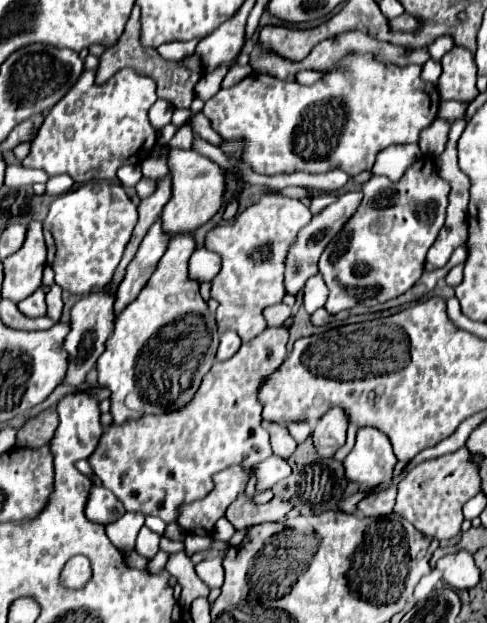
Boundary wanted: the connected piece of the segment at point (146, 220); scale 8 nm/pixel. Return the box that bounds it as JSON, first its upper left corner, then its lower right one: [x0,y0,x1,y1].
[105,176,171,294]

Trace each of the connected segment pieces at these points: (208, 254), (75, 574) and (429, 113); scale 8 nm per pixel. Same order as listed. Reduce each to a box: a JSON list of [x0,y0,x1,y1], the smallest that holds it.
[[189,248,221,282],[61,556,91,588],[203,56,441,176]]

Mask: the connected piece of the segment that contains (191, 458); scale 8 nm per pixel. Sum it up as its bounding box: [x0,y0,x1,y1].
[89,328,287,524]

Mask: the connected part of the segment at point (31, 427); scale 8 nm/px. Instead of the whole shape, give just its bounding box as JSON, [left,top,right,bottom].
[15,408,59,448]

